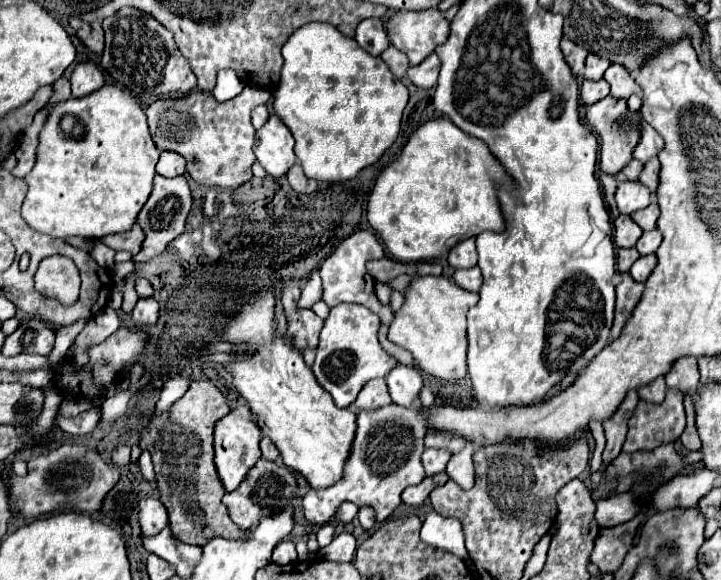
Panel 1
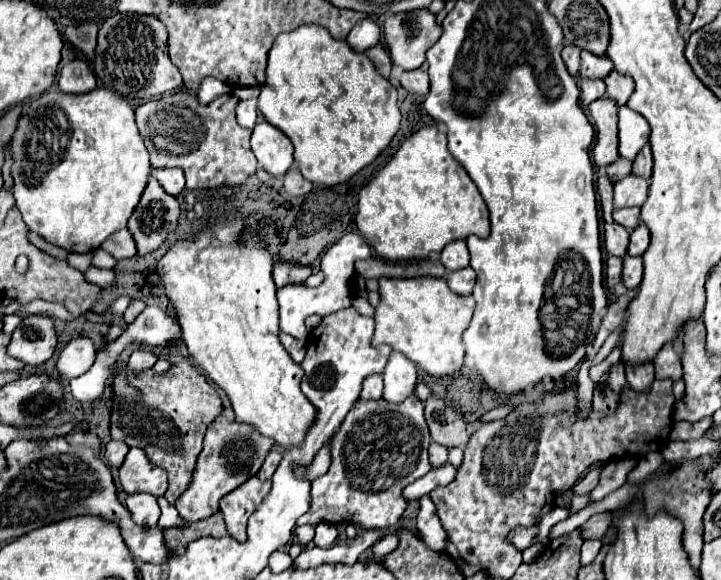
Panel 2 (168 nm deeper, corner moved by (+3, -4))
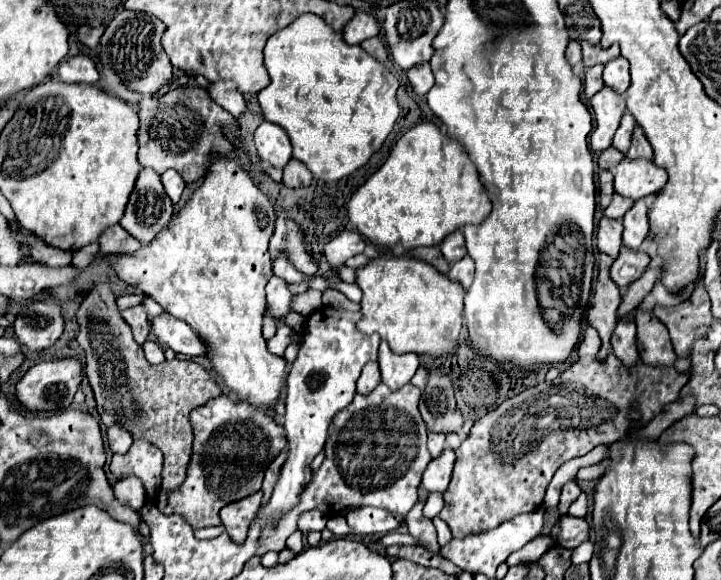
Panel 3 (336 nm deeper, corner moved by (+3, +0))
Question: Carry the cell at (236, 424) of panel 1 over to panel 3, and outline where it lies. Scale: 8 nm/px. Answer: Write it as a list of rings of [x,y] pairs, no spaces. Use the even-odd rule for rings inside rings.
[[[229,396],[213,398],[213,402],[207,402],[205,406],[193,410],[191,422],[193,422],[195,440],[193,440],[193,456],[191,456],[191,462],[187,468],[187,478],[175,492],[169,492],[167,502],[159,504],[159,510],[163,514],[181,514],[195,528],[219,526],[221,524],[219,510],[225,504],[241,500],[261,488],[265,468],[285,448],[285,432],[283,432],[281,424],[277,424],[273,418],[261,414],[255,406],[249,406],[243,402],[233,402]]]

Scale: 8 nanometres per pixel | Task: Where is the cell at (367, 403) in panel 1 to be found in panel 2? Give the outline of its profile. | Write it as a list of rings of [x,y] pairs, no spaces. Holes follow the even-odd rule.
[[[381,374],[367,376],[365,382],[363,382],[361,398],[363,398],[363,400],[379,400],[381,394],[383,394],[383,376],[381,376]]]

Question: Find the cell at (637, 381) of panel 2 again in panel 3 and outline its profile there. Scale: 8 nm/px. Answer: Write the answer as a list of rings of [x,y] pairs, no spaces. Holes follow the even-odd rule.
[[[627,316],[617,322],[615,334],[611,338],[613,344],[613,354],[625,364],[625,366],[635,366],[639,362],[639,348],[637,348],[637,330],[635,322]]]

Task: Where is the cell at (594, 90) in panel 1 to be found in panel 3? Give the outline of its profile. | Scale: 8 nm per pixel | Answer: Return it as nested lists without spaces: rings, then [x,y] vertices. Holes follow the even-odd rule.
[[[593,66],[585,70],[585,80],[583,80],[583,92],[587,98],[593,98],[601,88],[603,88],[603,78],[601,78],[603,66]]]

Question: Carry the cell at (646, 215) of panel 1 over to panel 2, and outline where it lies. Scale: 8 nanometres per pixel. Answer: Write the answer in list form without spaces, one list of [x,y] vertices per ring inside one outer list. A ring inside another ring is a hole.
[[[615,208],[613,220],[631,232],[639,224],[639,208],[619,208],[619,210]]]

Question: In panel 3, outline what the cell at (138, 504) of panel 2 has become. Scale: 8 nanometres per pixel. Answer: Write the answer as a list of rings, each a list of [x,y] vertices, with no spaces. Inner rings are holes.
[[[123,478],[113,486],[113,490],[121,504],[125,504],[137,512],[141,512],[141,508],[147,502],[147,494],[145,494],[145,488],[141,486],[139,478]]]

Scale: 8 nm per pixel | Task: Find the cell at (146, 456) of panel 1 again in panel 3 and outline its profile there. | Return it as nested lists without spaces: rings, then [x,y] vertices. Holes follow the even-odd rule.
[[[219,525],[216,527],[193,529],[193,531],[198,539],[211,539],[221,535],[225,531],[225,528],[223,525]]]

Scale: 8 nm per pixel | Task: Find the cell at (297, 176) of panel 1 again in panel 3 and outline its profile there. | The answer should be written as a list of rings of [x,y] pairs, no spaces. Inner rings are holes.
[[[291,160],[285,168],[283,168],[283,184],[287,188],[301,188],[301,186],[309,186],[311,184],[311,174],[309,170],[299,162],[299,160]]]

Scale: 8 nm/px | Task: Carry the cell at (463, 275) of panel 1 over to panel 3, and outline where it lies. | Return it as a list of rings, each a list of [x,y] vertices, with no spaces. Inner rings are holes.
[[[465,256],[463,260],[459,260],[459,262],[455,262],[455,264],[451,266],[451,270],[449,270],[447,276],[449,276],[451,280],[461,282],[463,288],[469,288],[471,282],[473,282],[473,272],[475,272],[475,264],[473,264],[473,260],[471,260],[469,256]]]

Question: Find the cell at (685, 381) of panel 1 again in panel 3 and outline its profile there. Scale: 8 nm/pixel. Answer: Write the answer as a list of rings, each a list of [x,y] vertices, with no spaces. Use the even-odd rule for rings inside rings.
[[[637,312],[637,342],[641,346],[641,362],[649,366],[673,366],[677,354],[671,346],[671,338],[651,312]],[[641,332],[641,334],[639,334]]]

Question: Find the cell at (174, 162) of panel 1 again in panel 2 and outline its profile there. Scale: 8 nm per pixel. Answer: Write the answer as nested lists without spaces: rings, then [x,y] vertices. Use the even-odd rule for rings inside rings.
[[[163,168],[163,170],[153,170],[151,172],[159,184],[171,194],[171,196],[179,196],[185,188],[185,176],[179,168]]]

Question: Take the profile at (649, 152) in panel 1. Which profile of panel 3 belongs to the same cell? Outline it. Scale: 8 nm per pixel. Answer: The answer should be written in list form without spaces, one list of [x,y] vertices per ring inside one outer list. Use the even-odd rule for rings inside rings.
[[[625,112],[623,118],[621,118],[621,124],[615,132],[615,138],[613,138],[613,146],[619,150],[619,152],[627,152],[629,146],[631,146],[631,136],[633,136],[633,128],[635,128],[635,118]]]

